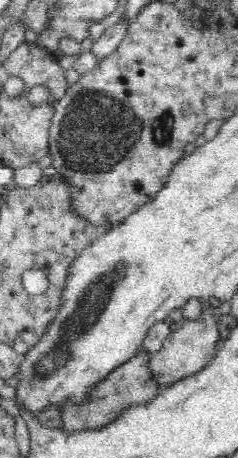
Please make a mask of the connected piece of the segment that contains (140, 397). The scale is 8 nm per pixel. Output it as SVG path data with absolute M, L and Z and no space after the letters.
M140 350L137 356L110 373L105 382L98 384L98 387L90 394L90 400L80 408L80 416L84 418L84 424L88 428L104 426L115 419L126 407L148 402L157 395L160 388L152 381L147 369L149 355Z

